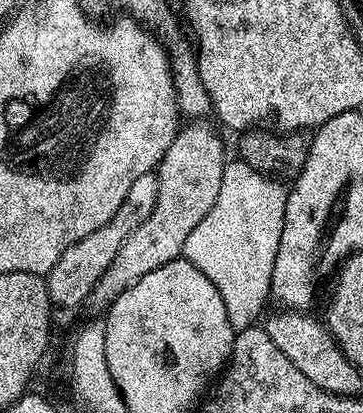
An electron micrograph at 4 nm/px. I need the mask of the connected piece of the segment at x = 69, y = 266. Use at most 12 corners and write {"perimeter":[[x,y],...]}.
{"perimeter":[[158,172],[140,175],[105,227],[45,274],[52,306],[90,298],[121,243],[157,207]]}

